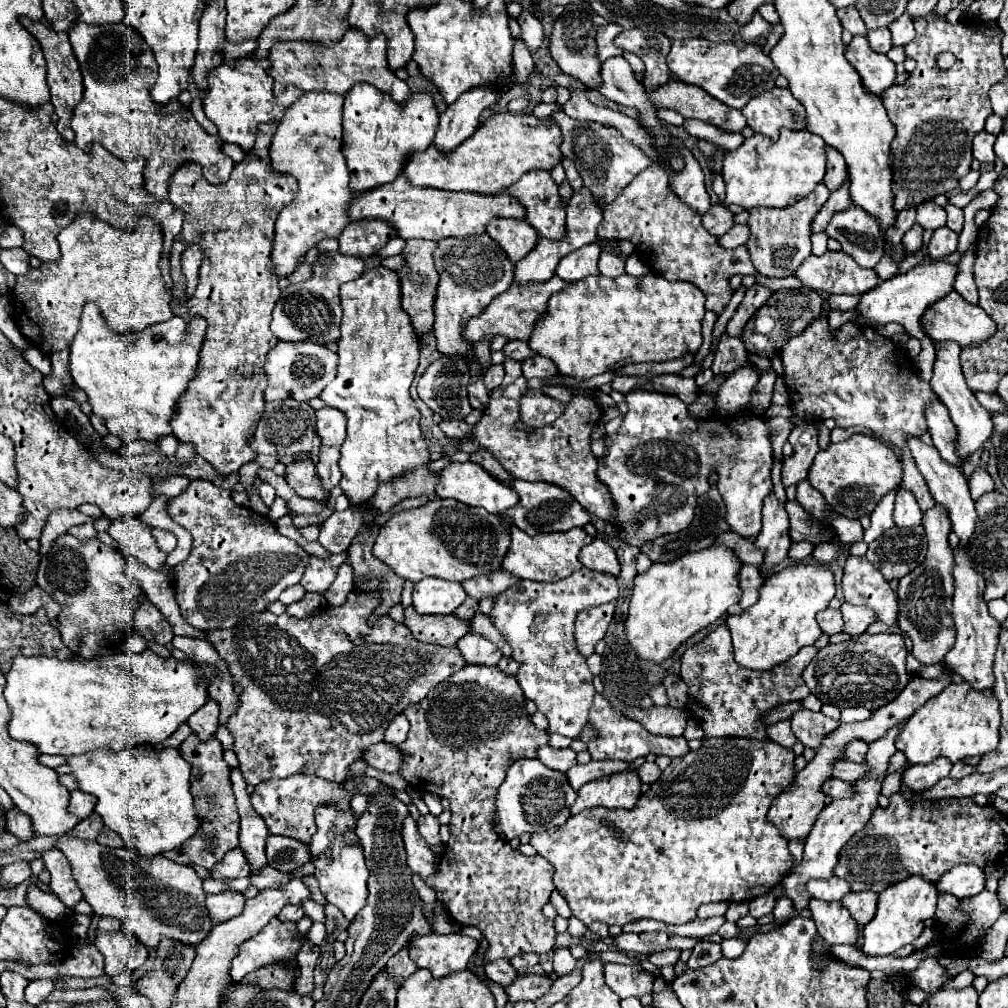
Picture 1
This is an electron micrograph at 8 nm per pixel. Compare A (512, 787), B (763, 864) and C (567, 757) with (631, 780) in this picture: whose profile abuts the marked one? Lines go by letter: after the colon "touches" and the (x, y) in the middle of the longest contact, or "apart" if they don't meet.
A: touches (573, 803)
B: touches (608, 807)
C: apart

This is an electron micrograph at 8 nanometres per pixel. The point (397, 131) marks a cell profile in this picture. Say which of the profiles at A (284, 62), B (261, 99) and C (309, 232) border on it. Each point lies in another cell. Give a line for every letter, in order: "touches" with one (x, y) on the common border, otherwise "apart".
A: touches (381, 91)
B: apart
C: touches (341, 147)

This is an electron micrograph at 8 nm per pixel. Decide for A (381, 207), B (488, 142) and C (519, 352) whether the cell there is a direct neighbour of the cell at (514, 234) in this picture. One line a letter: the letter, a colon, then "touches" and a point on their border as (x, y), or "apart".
A: touches (502, 218)
B: apart
C: apart

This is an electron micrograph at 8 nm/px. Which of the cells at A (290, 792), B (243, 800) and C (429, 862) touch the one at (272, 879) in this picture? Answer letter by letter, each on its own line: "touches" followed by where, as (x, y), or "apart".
A: apart
B: touches (259, 871)
C: apart

